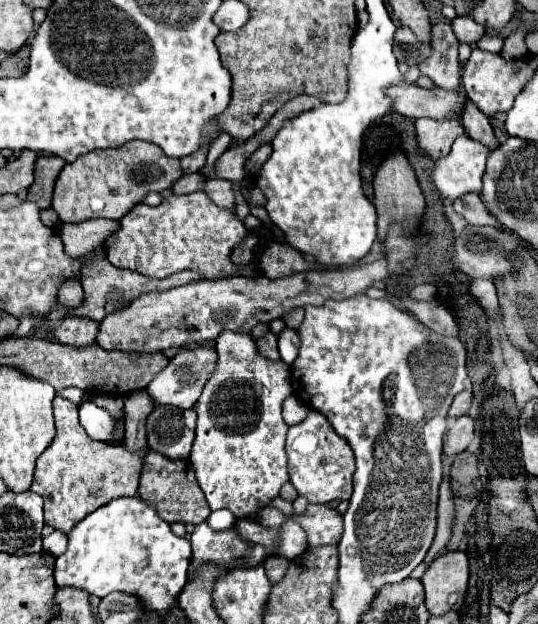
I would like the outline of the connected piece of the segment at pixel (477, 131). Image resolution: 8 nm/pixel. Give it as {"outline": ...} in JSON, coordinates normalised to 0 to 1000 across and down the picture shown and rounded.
{"outline":[[[870,160],[862,163],[855,192],[859,192],[870,218],[877,218],[881,224],[888,224],[896,231],[907,231],[911,240],[918,240],[926,234],[926,224],[922,224],[922,218],[914,212],[914,202],[911,202],[907,186],[896,176],[888,176],[881,170],[881,163],[870,163]]]}

